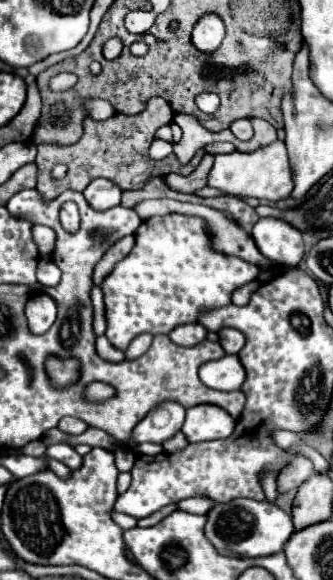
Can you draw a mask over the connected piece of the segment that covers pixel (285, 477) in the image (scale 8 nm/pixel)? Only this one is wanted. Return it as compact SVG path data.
M294 456L288 466L284 466L276 476L278 492L284 494L292 488L298 488L312 474L312 462L304 456Z

